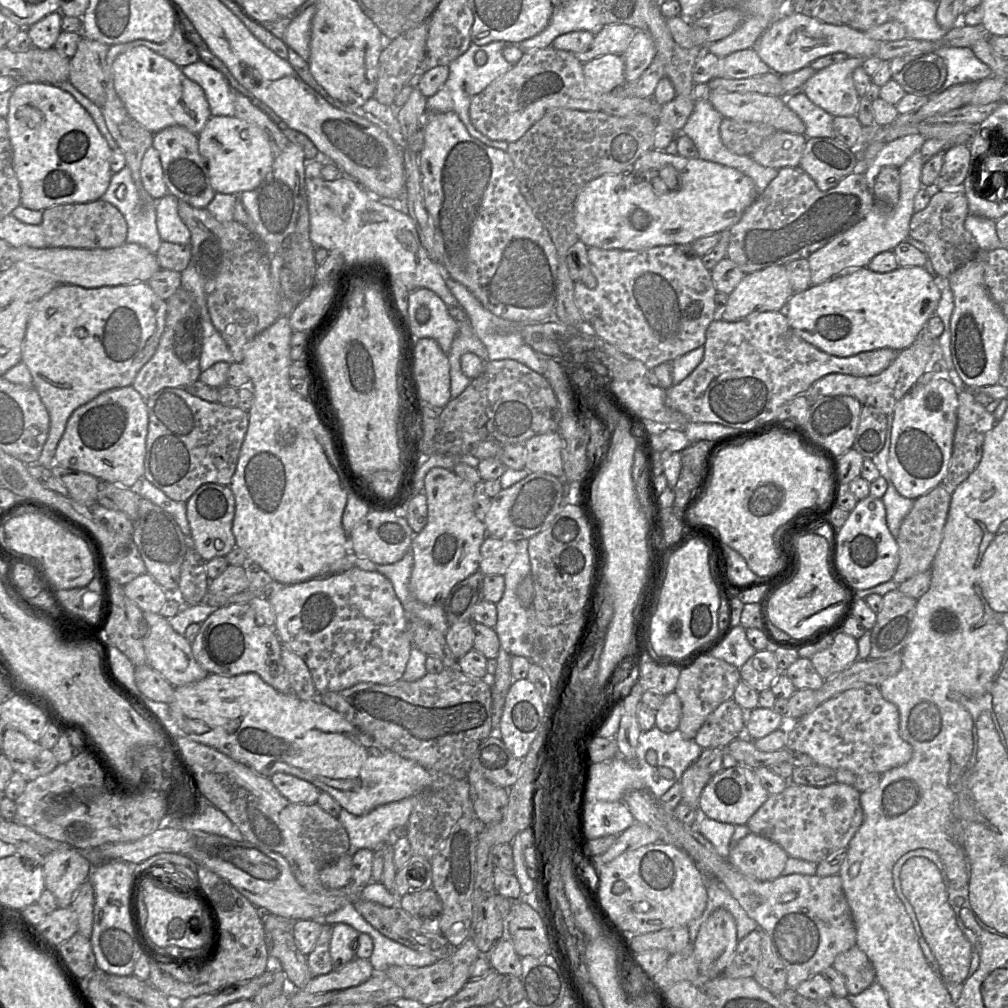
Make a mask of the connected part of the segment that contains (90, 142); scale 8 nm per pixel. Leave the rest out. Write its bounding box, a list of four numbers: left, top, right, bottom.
[6,84,112,211]

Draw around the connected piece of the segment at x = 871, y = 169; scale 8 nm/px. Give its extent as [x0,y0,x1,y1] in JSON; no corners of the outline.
[864,134,925,192]

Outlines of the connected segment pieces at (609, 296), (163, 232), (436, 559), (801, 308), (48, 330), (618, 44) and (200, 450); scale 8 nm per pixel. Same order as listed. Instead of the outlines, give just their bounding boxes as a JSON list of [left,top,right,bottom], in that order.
[[574,244,718,369],[156,194,191,246],[409,467,487,604],[780,266,941,357],[22,282,166,467],[575,24,637,63],[144,387,248,503]]

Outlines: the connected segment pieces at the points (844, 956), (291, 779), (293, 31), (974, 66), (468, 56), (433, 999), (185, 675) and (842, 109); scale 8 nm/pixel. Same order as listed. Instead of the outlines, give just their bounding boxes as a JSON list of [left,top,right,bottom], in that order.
[[833,945,876,995],[270,772,321,804],[284,5,315,61],[936,47,992,94],[426,41,513,151],[384,939,481,1007],[143,612,209,687],[803,57,865,117]]

